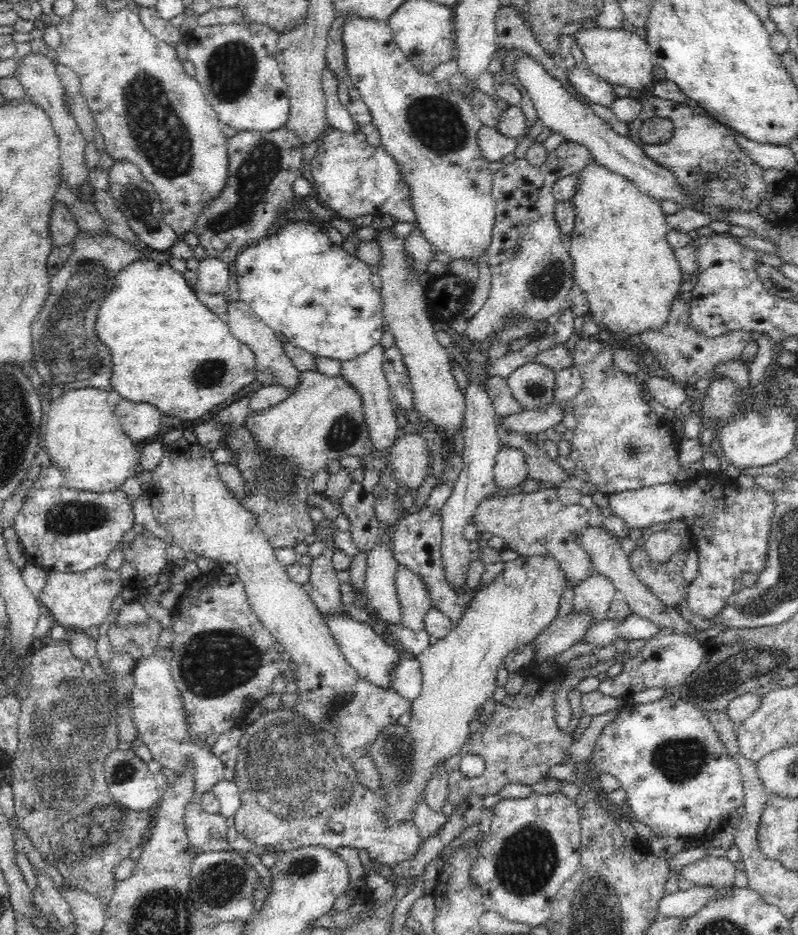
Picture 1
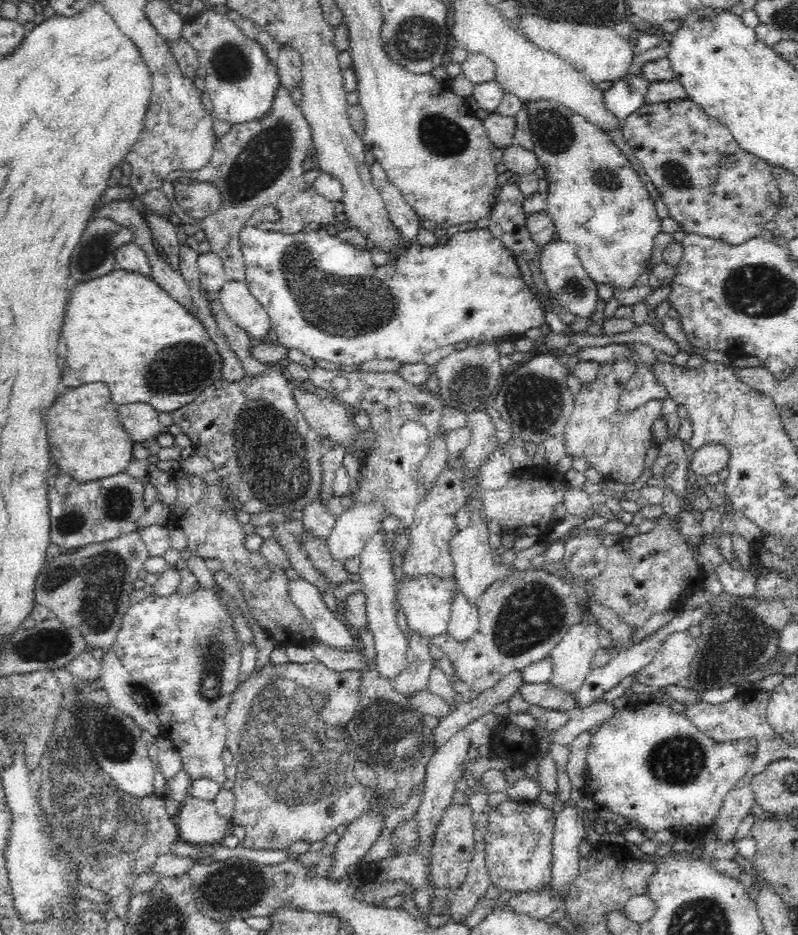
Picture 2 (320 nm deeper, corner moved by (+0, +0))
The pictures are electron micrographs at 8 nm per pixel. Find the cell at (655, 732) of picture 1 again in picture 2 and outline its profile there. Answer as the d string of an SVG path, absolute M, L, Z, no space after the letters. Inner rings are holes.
M630 703L624 710L608 718L592 735L586 753L583 791L593 805L621 814L632 823L640 824L650 835L657 830L706 830L712 826L725 797L744 778L756 759L756 741L734 740L717 742L698 731L693 722L676 714L670 706L659 703Z

